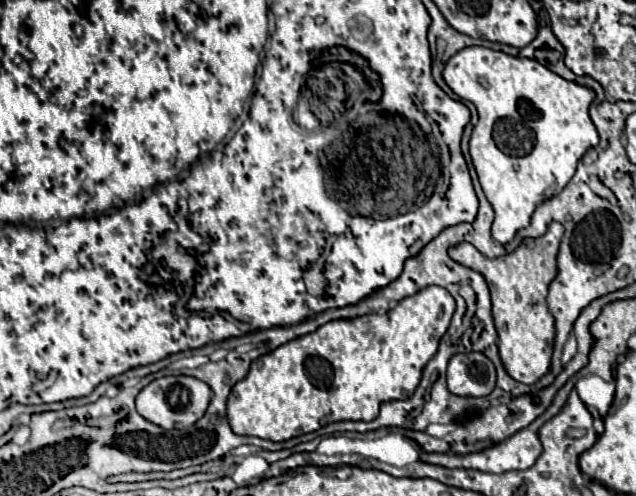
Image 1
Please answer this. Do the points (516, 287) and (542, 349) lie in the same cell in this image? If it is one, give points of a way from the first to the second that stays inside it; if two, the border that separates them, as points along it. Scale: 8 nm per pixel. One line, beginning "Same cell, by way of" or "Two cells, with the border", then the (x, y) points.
Same cell, by way of (524, 303), (530, 337)

